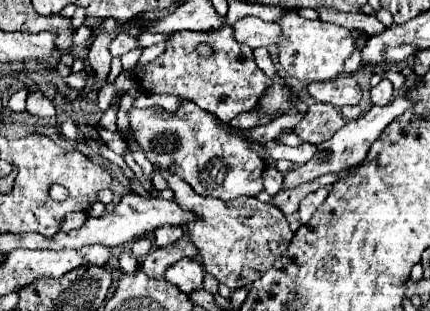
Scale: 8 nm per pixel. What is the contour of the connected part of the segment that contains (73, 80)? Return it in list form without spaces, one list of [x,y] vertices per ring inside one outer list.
[[[81,71],[81,73],[71,73],[71,75],[69,75],[67,79],[63,79],[63,81],[65,81],[65,85],[67,85],[69,89],[81,91],[81,89],[85,87],[87,79],[89,79],[89,73],[87,73],[87,71]]]

